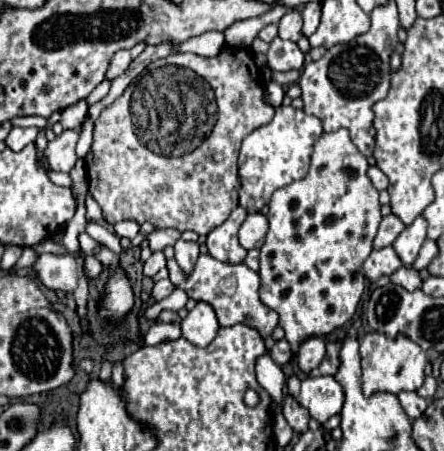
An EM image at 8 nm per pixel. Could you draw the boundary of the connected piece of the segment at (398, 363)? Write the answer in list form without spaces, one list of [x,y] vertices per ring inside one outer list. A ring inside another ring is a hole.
[[[366,332],[358,336],[358,340],[360,340],[360,358],[362,358],[362,388],[366,396],[372,396],[376,392],[390,392],[390,394],[398,394],[402,390],[412,392],[422,386],[426,352],[406,334],[390,338],[380,332]]]

